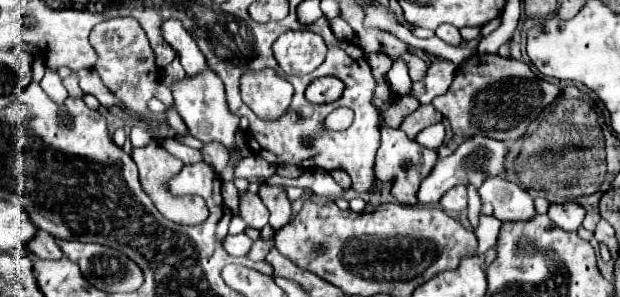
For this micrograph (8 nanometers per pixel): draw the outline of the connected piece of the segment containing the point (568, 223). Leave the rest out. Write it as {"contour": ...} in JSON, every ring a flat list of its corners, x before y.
{"contour":[[564,202,564,204,550,204,548,208,548,216,550,220,568,230,568,232,574,232,580,224,582,224,582,218,584,218,584,208,576,202]]}

